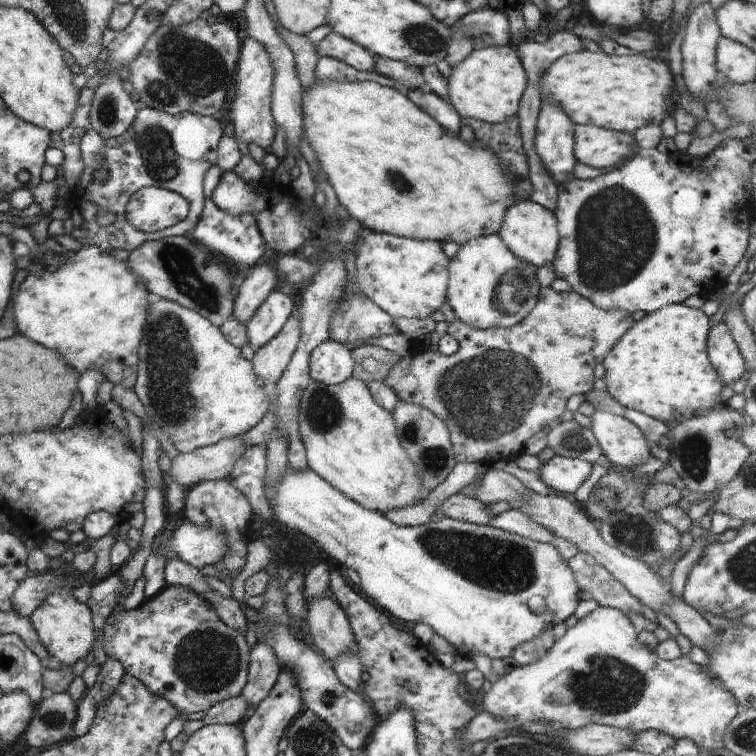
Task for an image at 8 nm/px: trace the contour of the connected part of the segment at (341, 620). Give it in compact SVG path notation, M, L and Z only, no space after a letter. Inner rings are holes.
M331 591L309 602L305 621L310 629L309 641L328 657L329 662L358 650L348 618Z

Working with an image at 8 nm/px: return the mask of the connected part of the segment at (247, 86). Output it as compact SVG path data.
M250 36L246 38L240 49L238 78L236 80L238 80L236 92L231 96L229 109L231 123L235 130L234 136L237 136L237 140L241 139L246 144L256 144L256 146L265 149L272 144L276 132L276 125L270 108L276 72L274 72L272 60L268 56L268 50Z

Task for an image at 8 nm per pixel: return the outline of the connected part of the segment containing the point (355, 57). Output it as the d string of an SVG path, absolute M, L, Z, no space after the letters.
M330 32L321 41L316 42L315 45L316 54L319 57L330 57L344 61L348 66L352 66L360 72L375 71L376 60L374 60L374 55L362 48L360 44L340 36L336 32Z

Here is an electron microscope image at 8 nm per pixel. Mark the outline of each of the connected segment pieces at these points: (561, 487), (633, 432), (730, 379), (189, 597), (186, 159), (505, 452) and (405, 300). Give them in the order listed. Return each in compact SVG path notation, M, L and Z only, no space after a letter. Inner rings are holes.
M548 455L540 466L540 480L555 493L574 495L592 472L592 464L578 458Z
M597 409L590 418L591 430L610 464L632 468L648 462L648 458L652 456L650 446L633 422L616 413Z
M724 320L710 326L706 352L712 368L716 370L724 385L732 386L747 371L746 362Z
M166 584L165 587L153 597L143 601L137 608L131 610L120 610L116 614L112 614L106 619L106 626L102 628L104 636L102 636L102 646L104 646L104 653L110 658L116 658L120 660L125 672L132 674L134 678L138 678L154 696L160 696L160 698L166 698L172 706L175 706L177 710L182 713L190 712L206 712L208 708L214 707L221 701L235 698L239 696L246 686L247 668L248 668L248 651L249 647L243 632L230 626L227 626L217 614L217 608L210 606L204 598L200 598L196 591L189 589L185 586L172 586Z
M145 107L138 111L132 126L118 138L102 138L94 129L88 130L80 140L84 170L77 186L68 194L66 204L73 222L70 236L80 240L84 247L96 246L102 251L110 251L134 250L153 239L189 235L200 220L205 204L204 176L210 166L217 164L218 143L223 135L220 123L212 116L166 114ZM98 168L108 170L108 180L104 184L94 180ZM142 187L160 187L180 194L188 202L188 216L163 231L145 233L132 228L125 216L125 208L130 196ZM100 210L114 212L116 222L112 226L100 226Z
M541 287L539 296L530 314L512 328L470 328L460 318L455 318L448 323L446 330L458 342L455 353L444 355L439 350L434 352L426 345L422 346L420 350L400 358L384 378L384 384L394 390L399 400L428 408L446 422L457 462L491 465L523 452L527 440L558 421L570 396L586 394L593 388L594 368L603 364L608 352L637 319L625 310L596 308L574 291L562 293Z
M362 227L360 236L358 236L356 244L354 244L354 255L356 260L356 282L358 282L361 292L384 312L387 312L392 319L428 318L430 314L441 310L447 300L450 258L446 256L439 242L430 239L416 240L414 238L399 237Z

